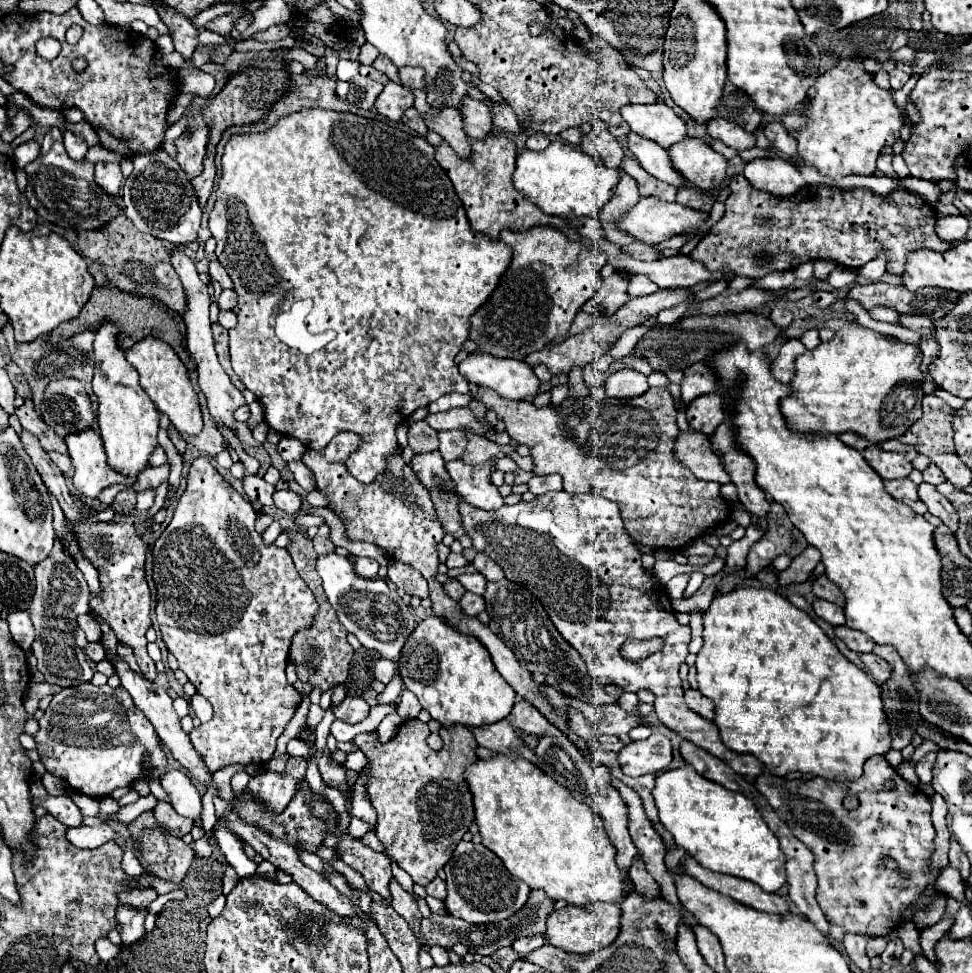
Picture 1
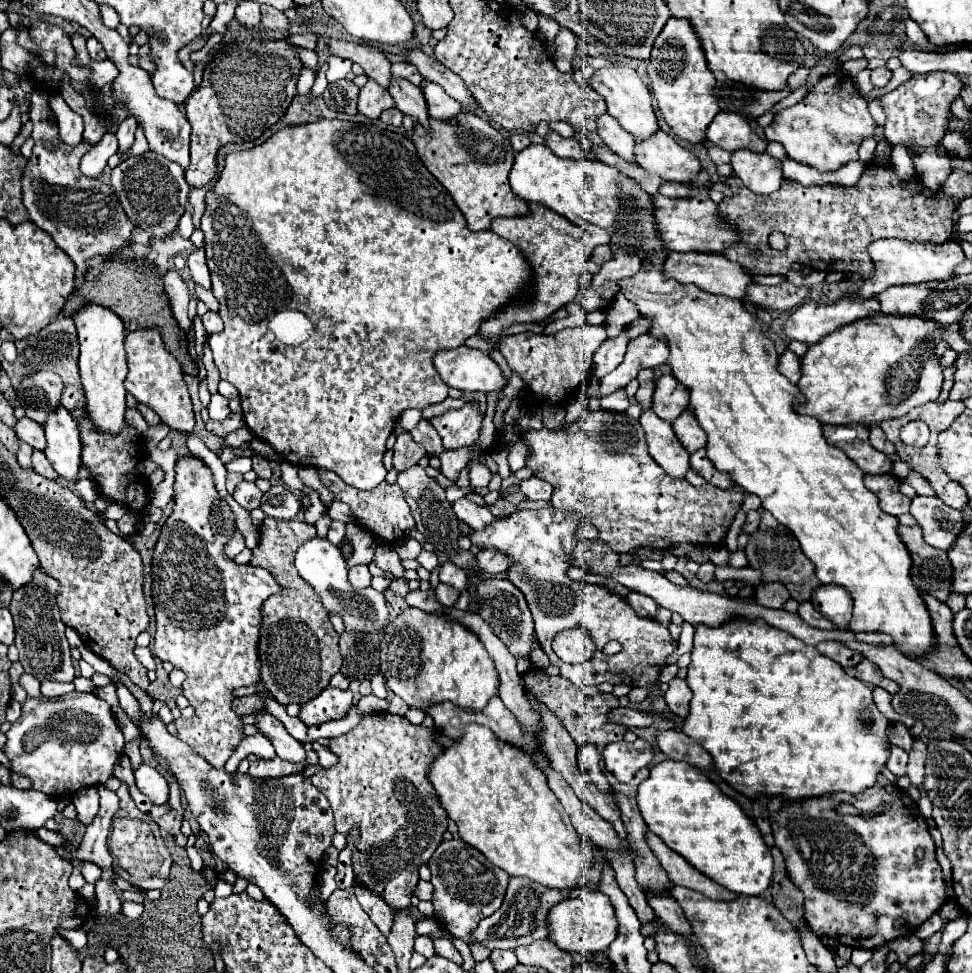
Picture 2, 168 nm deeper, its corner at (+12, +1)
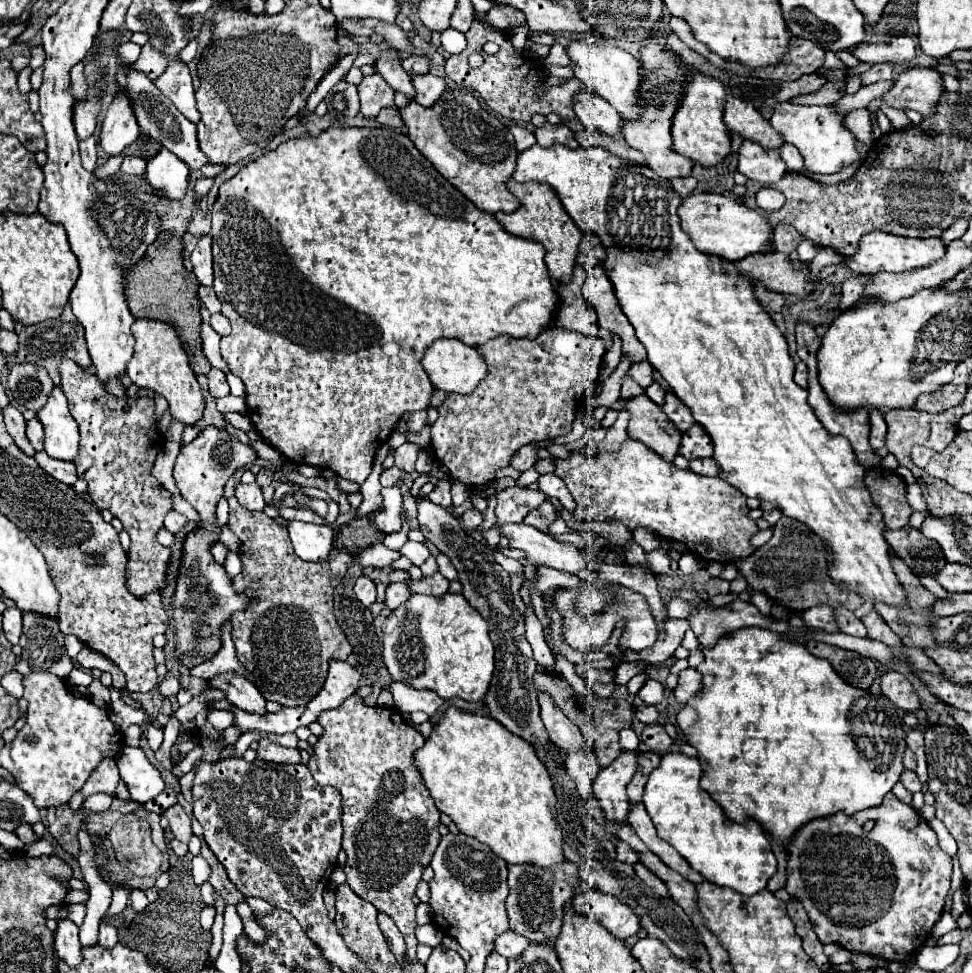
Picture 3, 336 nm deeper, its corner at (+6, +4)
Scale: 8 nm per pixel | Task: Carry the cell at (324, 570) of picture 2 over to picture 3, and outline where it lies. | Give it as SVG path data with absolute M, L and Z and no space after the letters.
M288 522L294 552L308 562L326 562L334 548L334 530L306 522Z

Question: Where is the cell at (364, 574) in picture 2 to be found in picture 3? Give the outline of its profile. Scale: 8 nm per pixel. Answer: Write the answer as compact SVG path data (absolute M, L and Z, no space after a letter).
M362 574L354 584L354 594L364 606L374 604L376 602L376 584L374 584L374 580Z

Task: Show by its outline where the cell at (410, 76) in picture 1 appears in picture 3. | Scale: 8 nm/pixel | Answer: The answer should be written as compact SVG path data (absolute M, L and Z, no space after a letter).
M412 54L412 56L408 56L408 58L402 60L402 68L404 68L410 76L414 76L414 74L426 74L426 72L428 72L428 58L426 58L426 56L416 56L416 54Z

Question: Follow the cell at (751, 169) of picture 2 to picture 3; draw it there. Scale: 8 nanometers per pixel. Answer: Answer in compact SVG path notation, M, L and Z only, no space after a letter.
M744 140L738 150L738 172L762 184L776 184L786 174L786 164L778 150L764 150L752 140Z

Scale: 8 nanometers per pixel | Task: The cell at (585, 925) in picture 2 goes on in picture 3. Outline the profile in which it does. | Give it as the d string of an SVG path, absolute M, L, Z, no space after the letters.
M598 890L580 892L572 898L570 906L576 914L598 920L618 940L626 940L640 930L638 916L630 910L630 906L610 894Z

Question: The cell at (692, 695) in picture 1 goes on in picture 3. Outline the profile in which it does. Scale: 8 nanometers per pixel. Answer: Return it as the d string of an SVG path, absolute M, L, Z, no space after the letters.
M686 668L678 676L678 686L674 688L674 698L680 704L686 704L692 696L696 696L702 688L702 676L694 668Z

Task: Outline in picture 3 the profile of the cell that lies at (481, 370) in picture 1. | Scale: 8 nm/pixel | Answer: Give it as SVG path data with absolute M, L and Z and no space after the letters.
M448 338L436 340L426 350L422 358L422 366L438 390L456 392L456 394L470 394L488 376L488 364L484 356L478 352L478 348L462 344L460 340L448 340Z

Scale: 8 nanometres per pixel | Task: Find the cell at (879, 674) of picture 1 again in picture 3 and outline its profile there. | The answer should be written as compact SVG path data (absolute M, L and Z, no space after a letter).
M882 672L882 680L880 680L880 688L882 694L886 698L892 700L892 704L896 704L898 708L906 710L906 712L914 712L920 708L920 698L916 696L910 680L906 676L902 676L900 672Z

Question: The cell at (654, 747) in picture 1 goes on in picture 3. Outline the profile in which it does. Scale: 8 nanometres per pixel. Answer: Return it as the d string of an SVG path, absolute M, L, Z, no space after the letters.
M622 750L620 756L608 766L602 768L594 780L592 796L600 800L600 808L610 824L624 822L628 816L628 796L626 784L638 772L640 750Z

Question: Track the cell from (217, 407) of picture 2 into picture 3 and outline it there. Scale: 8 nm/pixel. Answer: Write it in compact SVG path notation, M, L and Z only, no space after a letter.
M226 396L226 398L218 398L216 406L220 410L220 414L228 414L228 412L246 412L246 402L244 398L236 398L236 396Z

